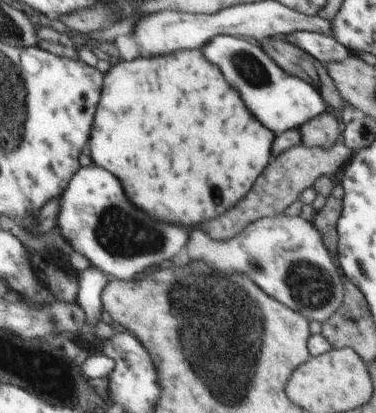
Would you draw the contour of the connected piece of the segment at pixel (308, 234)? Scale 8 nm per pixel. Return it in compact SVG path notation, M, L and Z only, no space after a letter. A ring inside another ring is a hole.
M285 213L266 216L229 240L212 239L202 229L194 229L190 235L188 255L192 261L204 261L224 275L250 278L270 297L297 311L309 322L325 322L342 305L346 279L339 274L322 234L304 217Z

